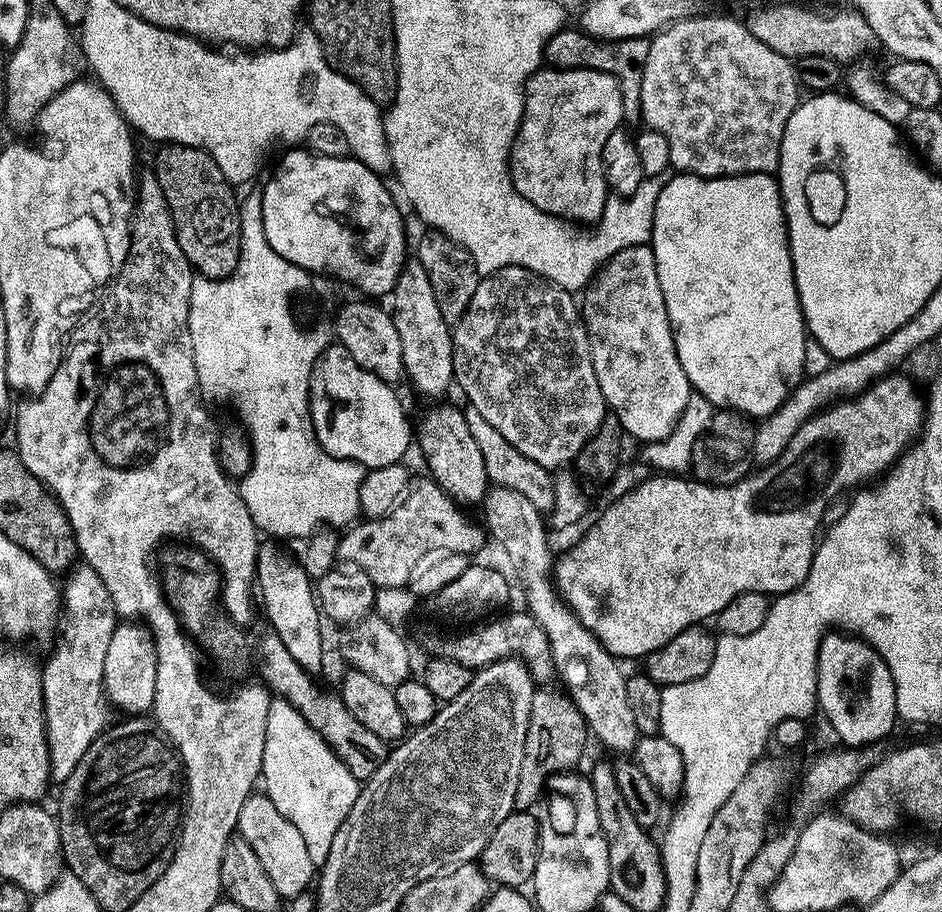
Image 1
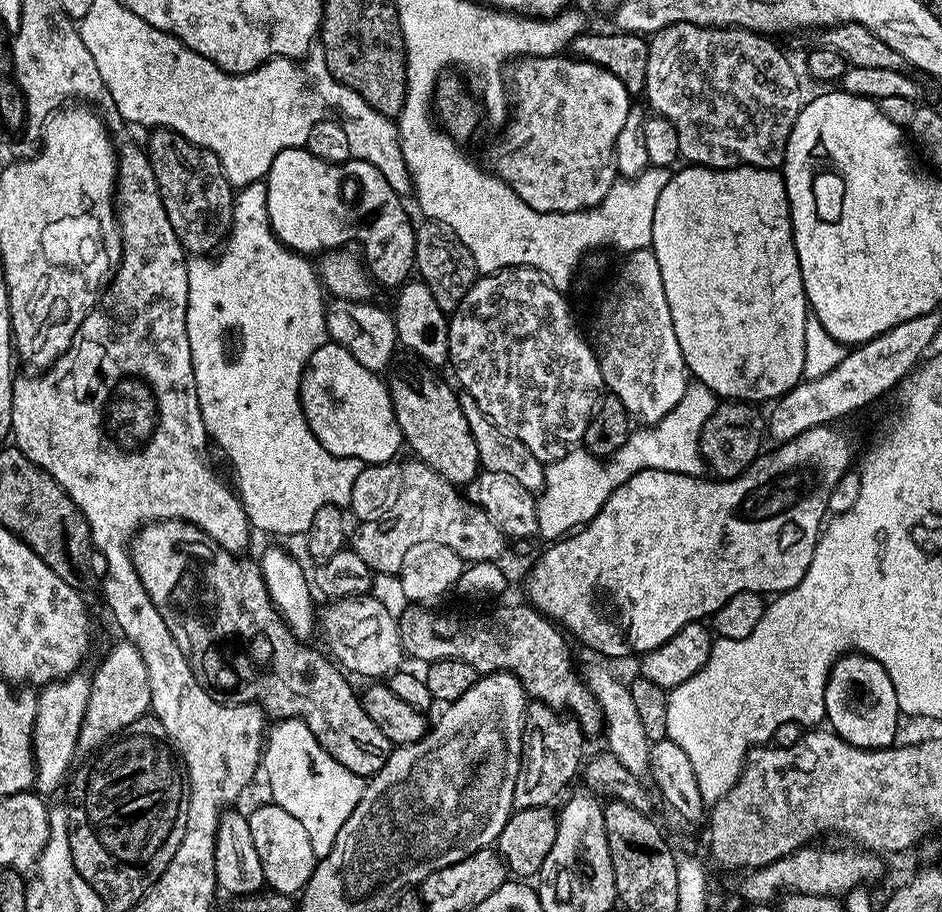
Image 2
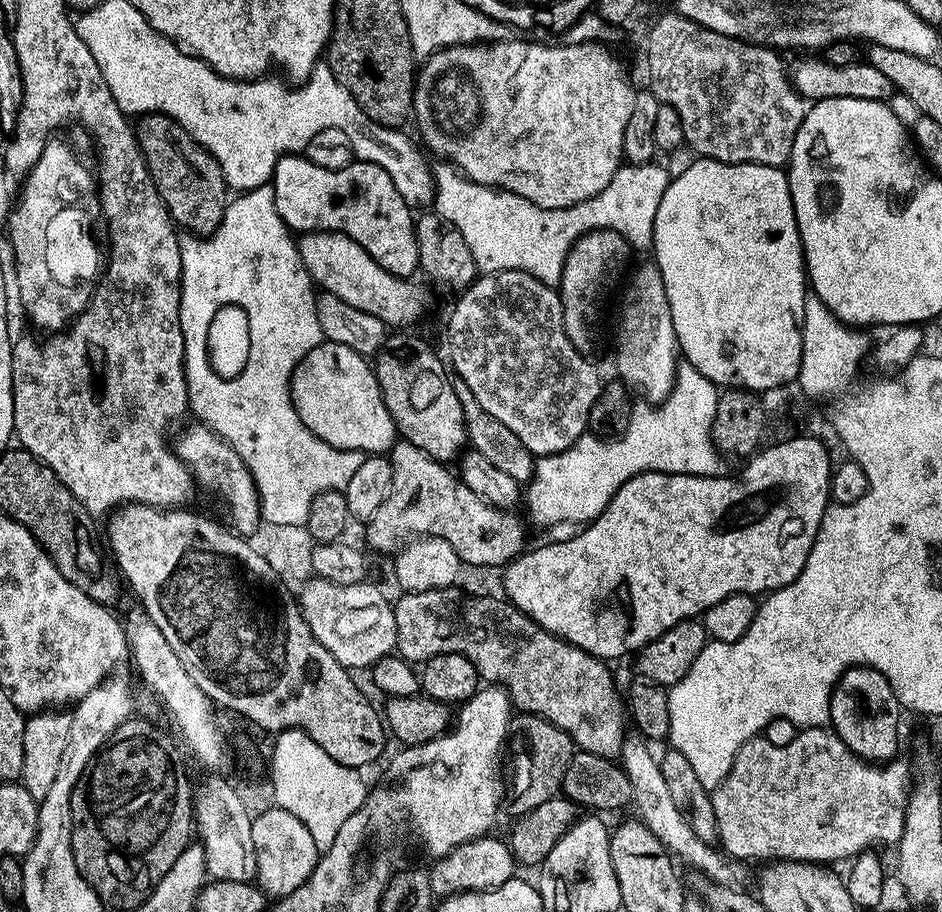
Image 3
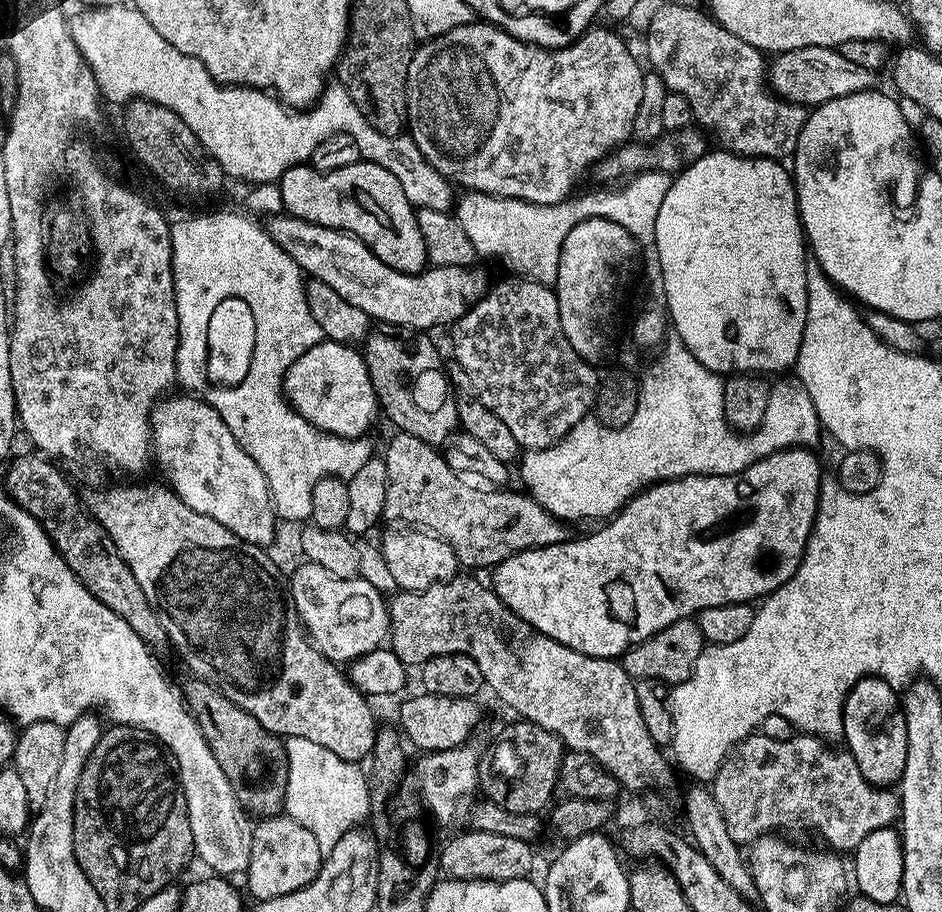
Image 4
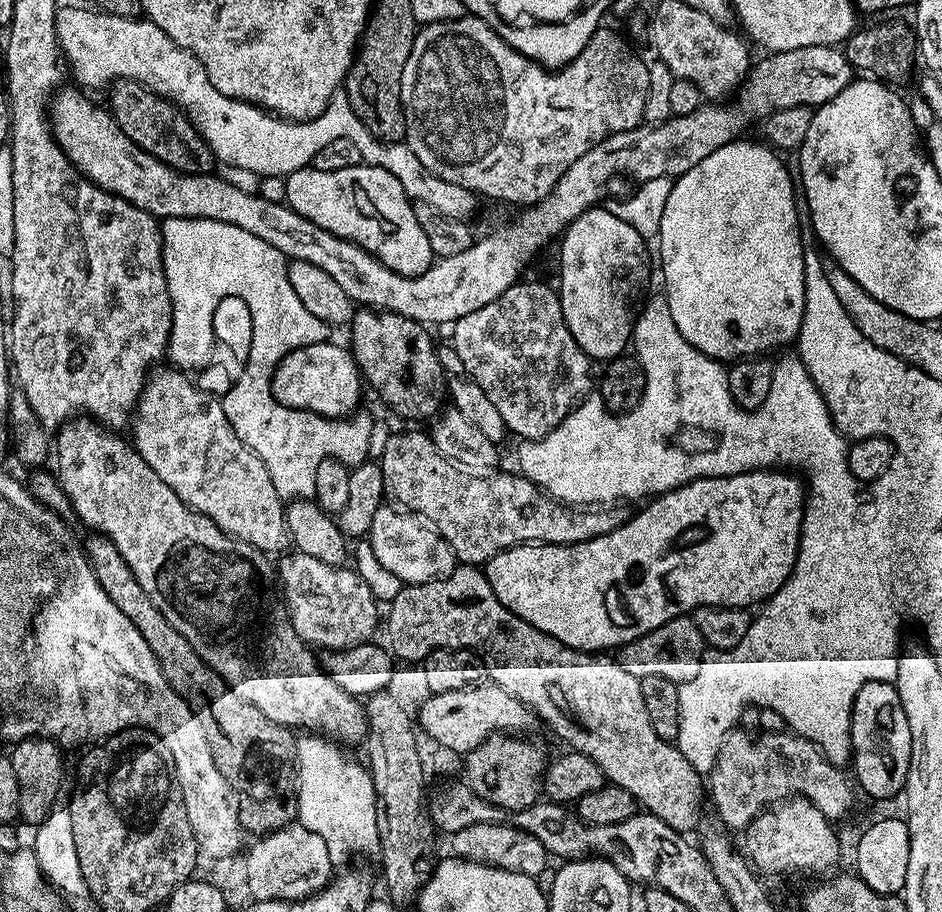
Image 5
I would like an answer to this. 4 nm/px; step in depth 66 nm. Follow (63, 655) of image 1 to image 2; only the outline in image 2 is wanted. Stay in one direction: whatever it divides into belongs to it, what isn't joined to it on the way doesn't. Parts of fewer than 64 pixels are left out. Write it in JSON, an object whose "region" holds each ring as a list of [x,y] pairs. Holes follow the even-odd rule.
{"region":[[[73,674],[63,680],[54,680],[51,684],[43,685],[36,697],[36,717],[34,718],[34,734],[32,735],[32,757],[36,767],[35,791],[40,794],[49,794],[65,787],[74,763],[72,759],[78,756],[76,747],[80,741],[80,732],[84,728],[84,715],[90,702],[92,681],[87,675]]]}

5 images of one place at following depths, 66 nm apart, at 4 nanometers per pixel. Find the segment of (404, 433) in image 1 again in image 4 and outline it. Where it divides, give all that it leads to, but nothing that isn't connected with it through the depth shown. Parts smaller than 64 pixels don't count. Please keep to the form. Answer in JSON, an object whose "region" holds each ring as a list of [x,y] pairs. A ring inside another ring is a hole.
{"region":[[[321,340],[319,344],[310,346],[310,350],[302,354],[302,358],[289,366],[284,375],[284,394],[292,409],[310,421],[319,432],[329,432],[331,436],[345,436],[348,440],[363,437],[367,433],[364,431],[371,426],[372,419],[378,416],[374,386],[370,382],[363,355],[353,345],[340,344],[337,340]]]}

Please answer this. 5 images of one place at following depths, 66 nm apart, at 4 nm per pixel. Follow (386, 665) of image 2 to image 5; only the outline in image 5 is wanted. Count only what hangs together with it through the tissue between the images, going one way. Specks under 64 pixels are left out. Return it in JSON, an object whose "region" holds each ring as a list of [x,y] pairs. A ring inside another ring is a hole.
{"region":[[[295,550],[281,555],[278,560],[278,584],[282,589],[288,613],[294,622],[294,630],[298,630],[300,639],[309,646],[323,650],[339,650],[353,648],[359,644],[367,644],[376,632],[376,623],[381,623],[382,616],[376,613],[378,601],[370,592],[370,587],[359,574],[348,566],[335,568],[326,566],[326,562],[318,562],[318,558],[310,558],[310,554],[302,554]]]}

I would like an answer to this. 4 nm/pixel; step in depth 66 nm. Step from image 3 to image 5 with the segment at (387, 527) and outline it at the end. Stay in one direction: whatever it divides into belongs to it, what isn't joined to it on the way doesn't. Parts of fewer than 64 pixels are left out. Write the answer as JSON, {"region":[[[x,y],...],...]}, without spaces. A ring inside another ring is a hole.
{"region":[[[427,431],[394,433],[385,442],[378,463],[382,470],[385,493],[397,505],[423,518],[435,528],[440,537],[450,545],[460,564],[483,566],[500,549],[512,548],[515,544],[577,544],[583,540],[593,540],[622,526],[630,515],[629,509],[624,509],[627,508],[624,506],[608,506],[603,510],[577,510],[552,499],[537,484],[530,483],[525,476],[519,474],[492,476],[496,474],[473,474],[457,468],[438,451]]]}

